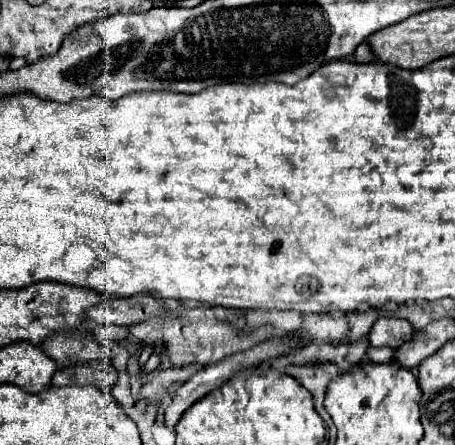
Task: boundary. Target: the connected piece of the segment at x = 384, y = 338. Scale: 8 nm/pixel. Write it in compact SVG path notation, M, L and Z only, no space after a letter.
M379 318L375 320L375 324L371 326L367 338L371 346L387 346L387 348L397 348L403 342L407 342L407 338L411 338L413 334L413 326L409 322L403 322L401 318Z

